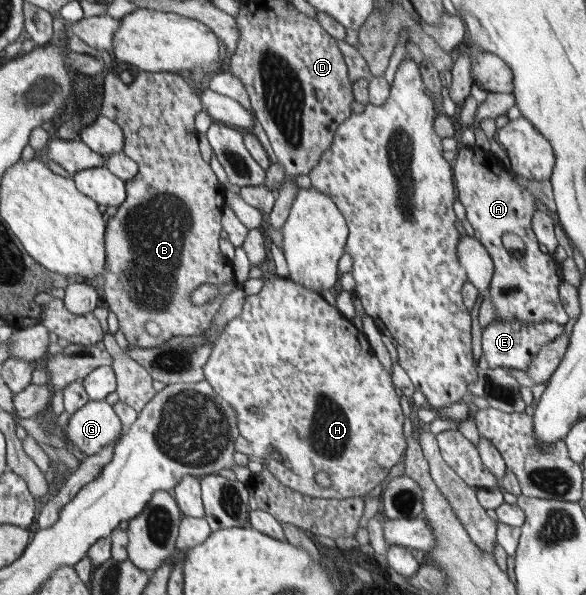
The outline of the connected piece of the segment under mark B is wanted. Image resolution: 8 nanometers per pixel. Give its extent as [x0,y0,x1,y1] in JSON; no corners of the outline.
[101,71,233,348]

